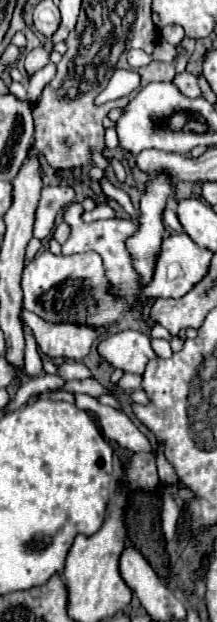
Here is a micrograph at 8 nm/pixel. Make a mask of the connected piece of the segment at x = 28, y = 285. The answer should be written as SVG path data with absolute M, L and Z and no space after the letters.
M50 250L40 252L34 262L24 268L22 274L24 308L36 312L46 322L74 322L80 326L90 326L96 330L108 330L116 326L124 312L124 298L110 294L110 282L100 254L52 254Z

